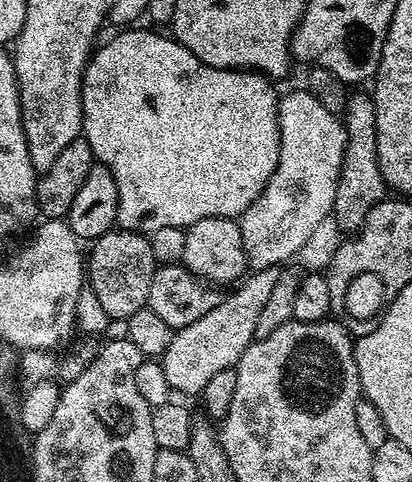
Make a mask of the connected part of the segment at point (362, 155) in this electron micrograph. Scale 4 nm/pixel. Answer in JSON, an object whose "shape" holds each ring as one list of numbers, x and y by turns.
{"shape":[[348,94,347,105,341,118,345,129,345,157,341,165,341,177,337,181,337,193,333,208,333,223,343,233,354,233,365,225,365,217,373,205,380,203,388,194,387,182,383,179,381,165,377,161,377,113,375,101,370,94]]}

